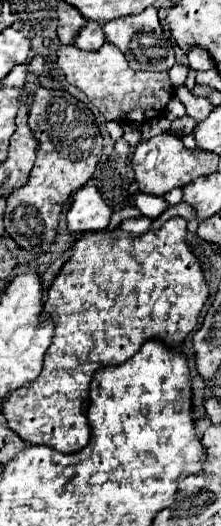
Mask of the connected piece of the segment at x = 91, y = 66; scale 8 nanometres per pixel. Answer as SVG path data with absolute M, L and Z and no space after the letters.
M108 42L98 52L86 52L76 46L60 46L58 66L62 68L66 80L80 88L100 110L106 122L148 122L152 118L160 118L174 96L174 86L170 84L168 72L134 72L122 52Z

